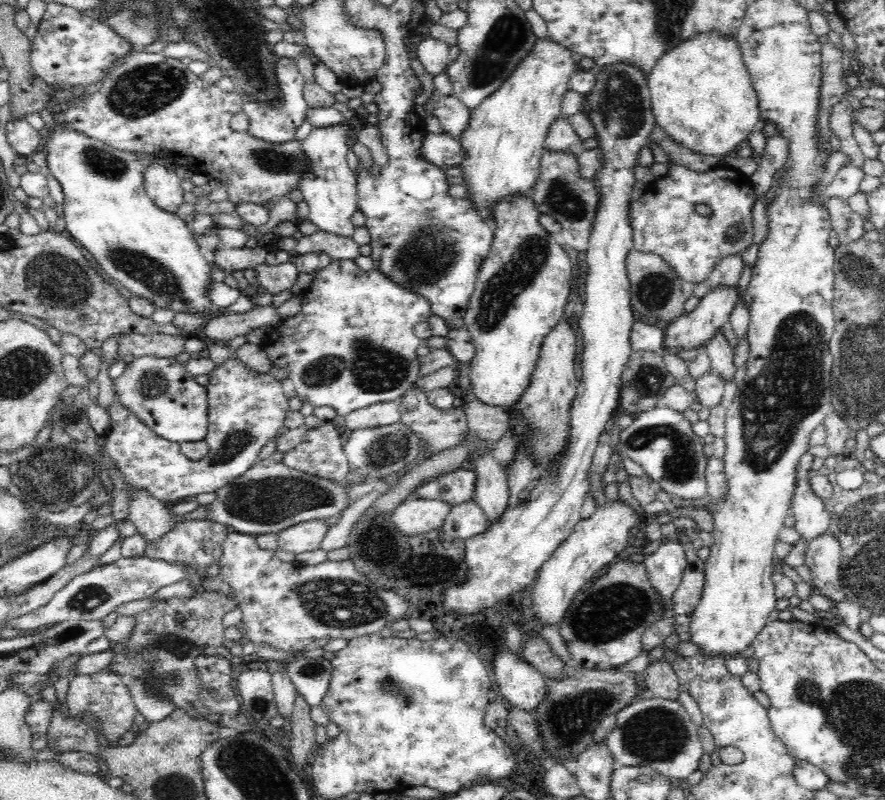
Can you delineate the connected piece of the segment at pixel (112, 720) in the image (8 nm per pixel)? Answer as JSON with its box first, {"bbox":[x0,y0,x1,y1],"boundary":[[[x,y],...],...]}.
{"bbox":[65,670,138,745],"boundary":[[[102,670],[94,674],[74,676],[69,682],[65,705],[71,716],[78,718],[82,710],[95,712],[97,716],[96,731],[105,744],[114,745],[132,728],[134,716],[138,714],[128,682],[117,674]]]}

